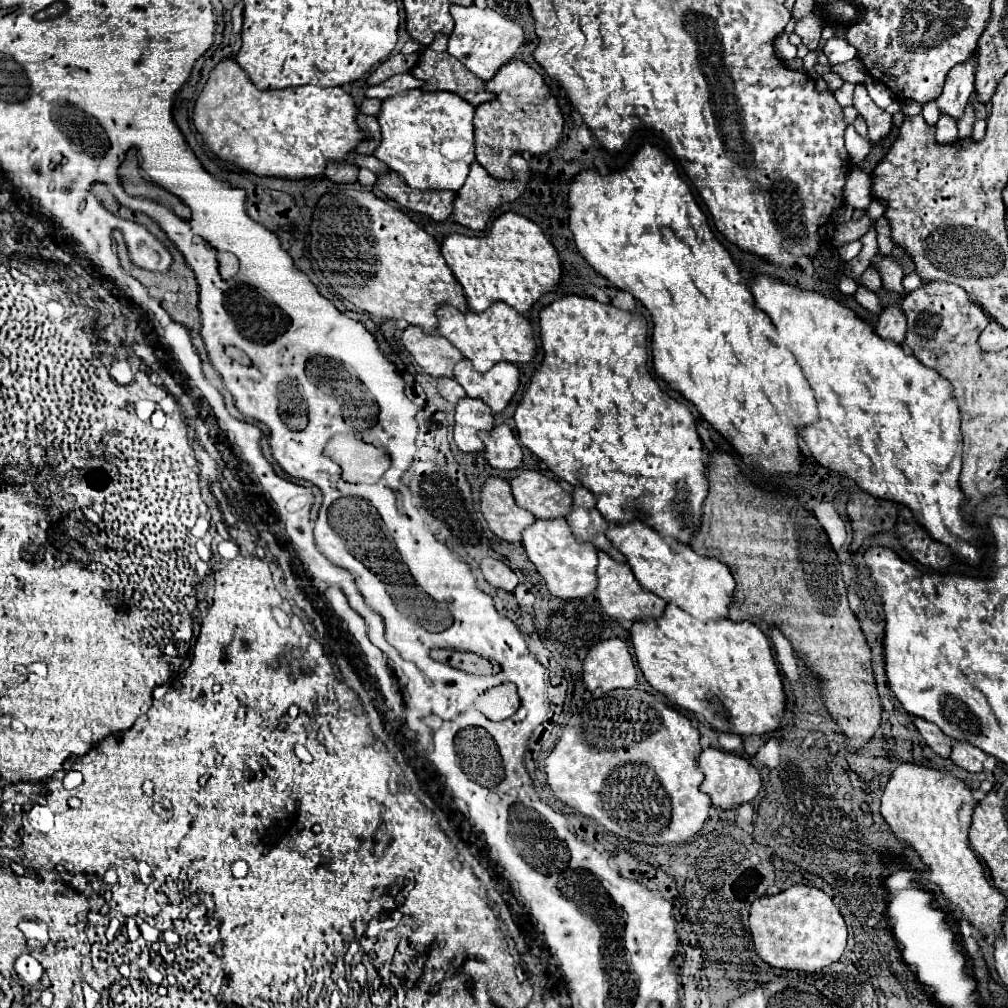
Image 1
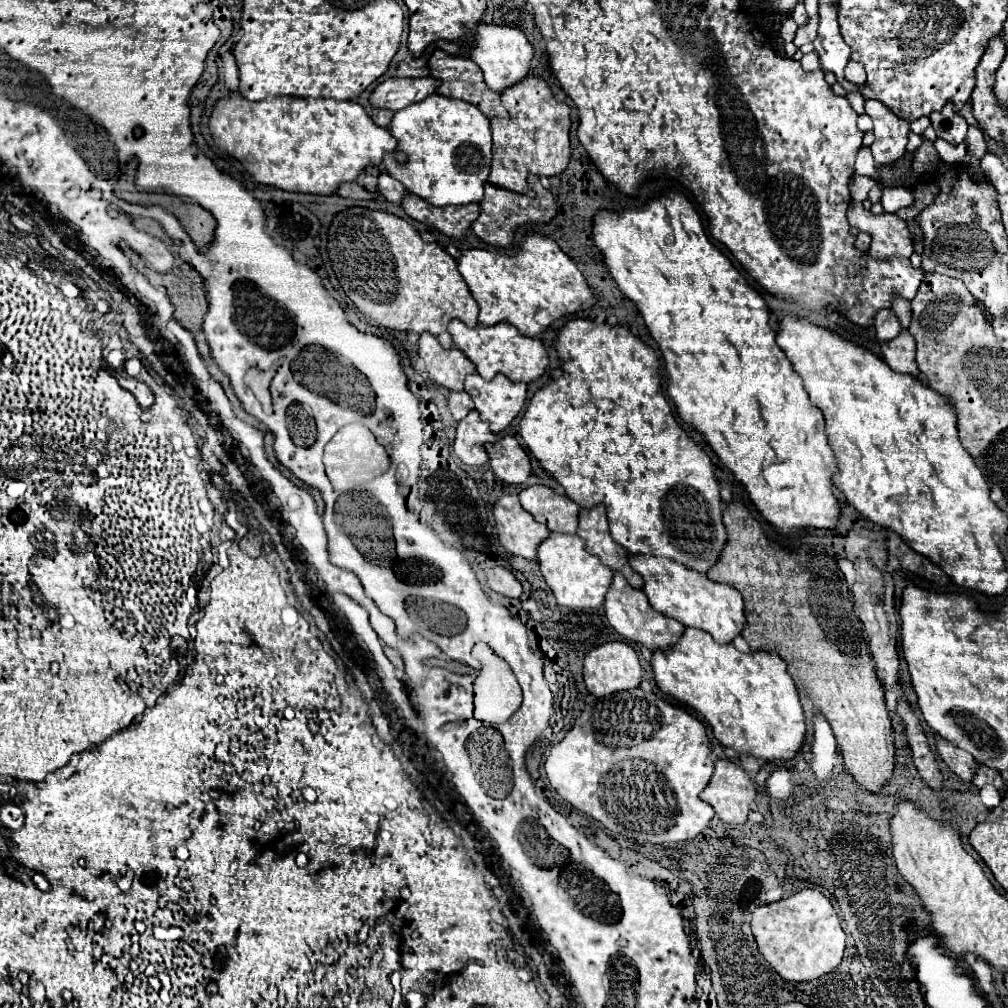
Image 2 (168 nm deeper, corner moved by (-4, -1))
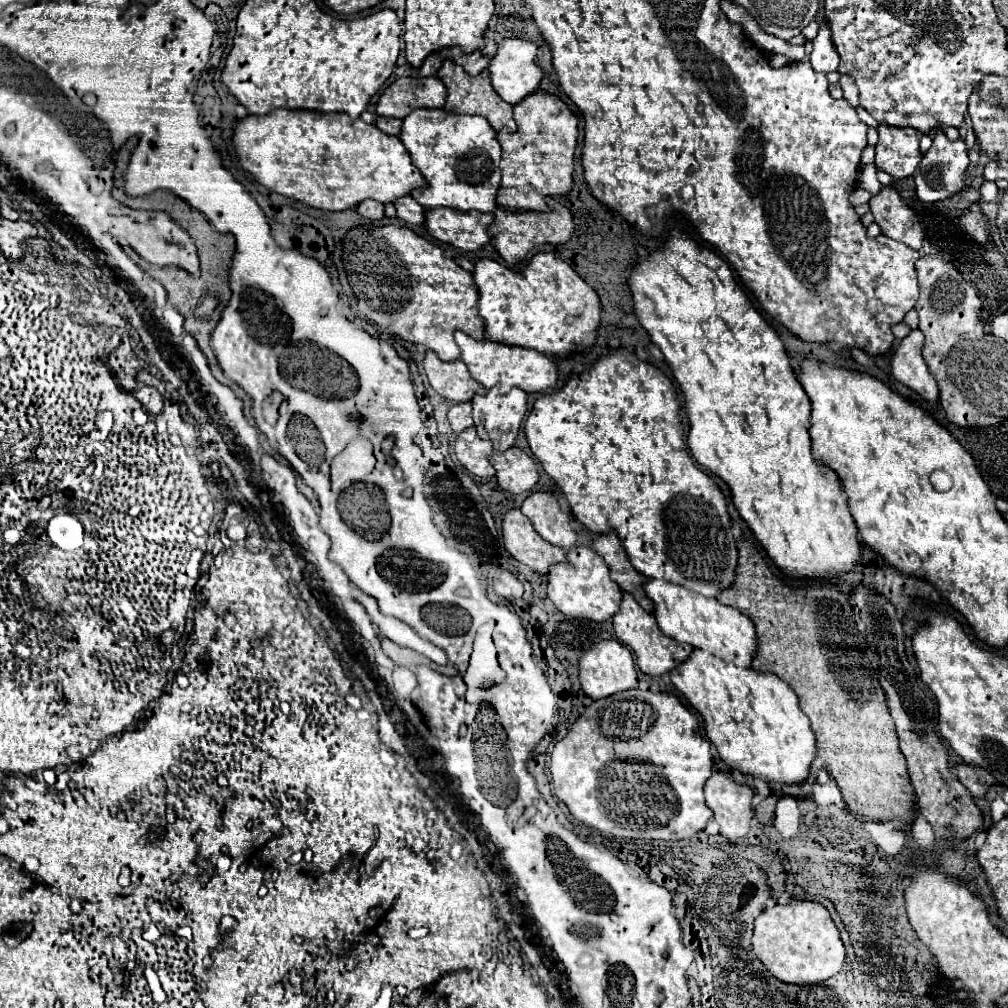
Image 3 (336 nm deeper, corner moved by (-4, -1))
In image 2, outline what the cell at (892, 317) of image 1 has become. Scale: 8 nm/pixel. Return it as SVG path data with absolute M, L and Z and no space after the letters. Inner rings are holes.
M901 330L899 336L881 342L881 350L885 362L893 370L919 376L919 368L915 364L915 338L909 334L909 330Z

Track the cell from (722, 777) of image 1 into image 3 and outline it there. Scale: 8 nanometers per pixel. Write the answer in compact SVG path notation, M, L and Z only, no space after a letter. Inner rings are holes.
M715 772L705 784L707 806L721 826L721 836L735 842L747 836L753 818L753 790L739 786L729 774Z

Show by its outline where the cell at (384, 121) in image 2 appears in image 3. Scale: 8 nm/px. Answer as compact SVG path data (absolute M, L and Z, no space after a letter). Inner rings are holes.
M383 116L377 118L377 128L389 136L399 136L401 132L401 120L387 120Z

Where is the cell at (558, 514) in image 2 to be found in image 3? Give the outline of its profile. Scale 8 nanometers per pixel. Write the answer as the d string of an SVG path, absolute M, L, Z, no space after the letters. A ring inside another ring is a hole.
M547 492L531 494L523 502L521 512L531 520L535 532L549 544L559 546L563 550L571 550L575 546L577 536L569 526L571 516L561 512L559 502L553 494Z

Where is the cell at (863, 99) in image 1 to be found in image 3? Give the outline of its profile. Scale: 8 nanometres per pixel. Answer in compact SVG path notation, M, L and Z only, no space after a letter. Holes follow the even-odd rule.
M879 126L879 142L875 146L875 166L879 170L885 170L895 180L909 178L915 174L921 156L919 138L913 128Z

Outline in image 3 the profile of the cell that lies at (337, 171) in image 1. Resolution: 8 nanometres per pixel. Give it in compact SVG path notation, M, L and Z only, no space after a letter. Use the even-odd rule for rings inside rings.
M365 200L363 204L359 204L355 208L363 218L369 218L369 220L381 220L385 214L383 214L383 204L379 202L373 202L373 200Z

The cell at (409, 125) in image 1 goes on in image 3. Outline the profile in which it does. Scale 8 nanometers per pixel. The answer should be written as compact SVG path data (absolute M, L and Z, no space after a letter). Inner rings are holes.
M419 108L403 120L401 142L413 164L419 168L427 186L413 192L413 198L425 208L447 206L459 212L493 212L495 196L501 188L501 146L497 132L483 116L447 114L445 110Z

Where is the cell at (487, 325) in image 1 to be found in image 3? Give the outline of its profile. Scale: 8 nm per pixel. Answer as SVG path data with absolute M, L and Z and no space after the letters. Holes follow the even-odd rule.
M455 332L455 342L461 348L461 360L467 364L471 376L487 390L499 386L501 392L505 394L511 388L521 388L527 394L533 394L533 392L543 392L547 388L553 388L557 384L557 366L549 356L543 356L541 352L519 348L519 346L507 346L491 340L475 340L463 332Z

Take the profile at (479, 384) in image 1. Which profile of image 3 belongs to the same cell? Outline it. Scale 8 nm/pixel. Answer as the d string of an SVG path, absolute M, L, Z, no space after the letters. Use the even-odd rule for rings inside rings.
M491 388L485 396L473 398L473 420L477 434L483 440L491 440L499 452L515 446L523 416L527 412L527 394L519 388L499 394L499 388Z

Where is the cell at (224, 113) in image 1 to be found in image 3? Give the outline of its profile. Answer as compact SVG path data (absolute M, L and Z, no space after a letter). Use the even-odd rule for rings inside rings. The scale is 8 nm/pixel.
M275 110L267 116L247 116L239 120L235 126L233 142L241 166L251 172L259 184L277 194L299 200L311 208L327 212L343 212L367 198L389 204L403 196L409 196L415 188L425 186L421 172L417 172L417 168L411 164L411 156L399 138L379 132L377 126L363 124L363 128L357 128L355 134L355 122L343 114Z

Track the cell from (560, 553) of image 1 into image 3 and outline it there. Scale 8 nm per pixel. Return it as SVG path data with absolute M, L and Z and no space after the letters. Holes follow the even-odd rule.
M575 546L567 552L567 564L555 564L547 576L547 594L551 602L569 618L587 618L593 622L605 622L615 612L623 598L621 588L611 580L609 566L589 546Z

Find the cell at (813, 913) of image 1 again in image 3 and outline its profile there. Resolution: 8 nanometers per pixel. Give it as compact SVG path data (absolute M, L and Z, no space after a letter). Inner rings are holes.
M793 900L785 906L777 904L769 910L763 910L755 920L753 952L777 980L787 984L819 984L835 976L841 970L841 964L845 960L845 948L829 912L819 902L807 902L807 900Z

